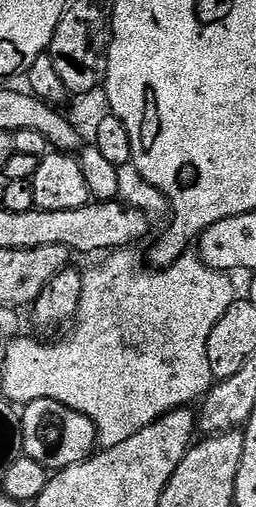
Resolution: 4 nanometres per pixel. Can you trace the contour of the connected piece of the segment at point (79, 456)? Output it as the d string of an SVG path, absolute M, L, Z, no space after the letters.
M32 400L21 408L22 450L25 458L40 461L46 470L57 473L72 465L80 465L95 454L99 446L98 431L84 413L54 400Z

